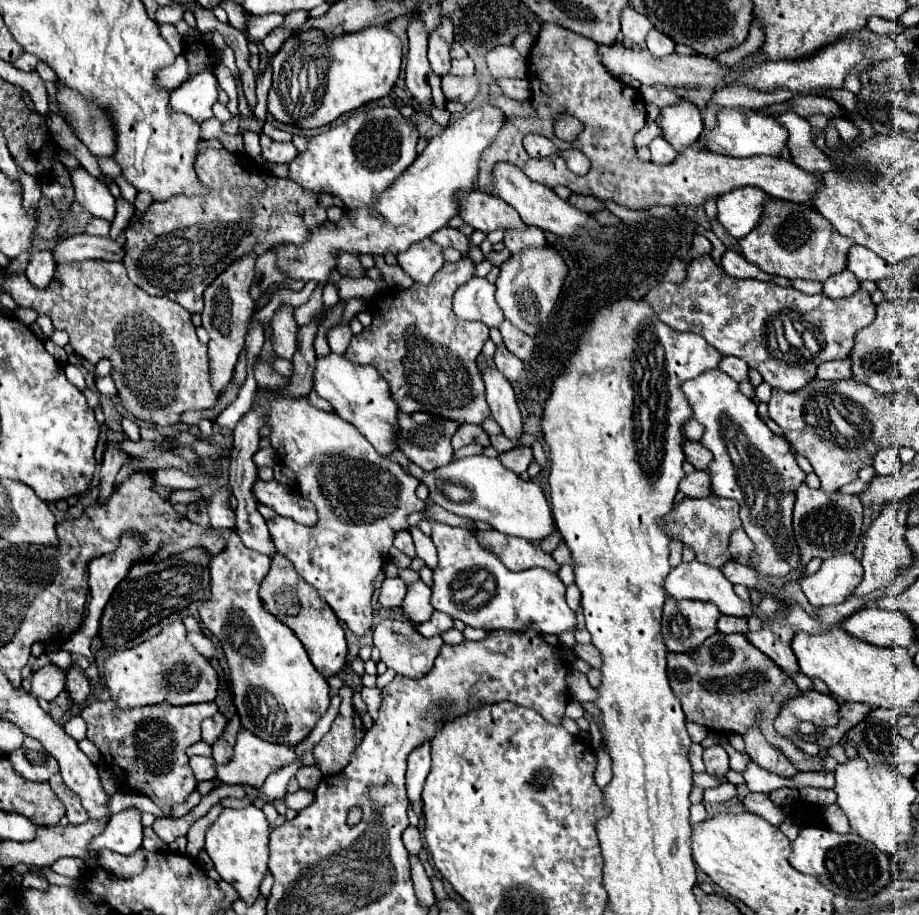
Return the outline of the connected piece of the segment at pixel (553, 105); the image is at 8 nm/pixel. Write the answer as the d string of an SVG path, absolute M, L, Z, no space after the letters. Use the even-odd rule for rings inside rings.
M542 23L538 41L534 43L528 57L528 77L538 117L536 121L508 117L508 125L504 125L500 141L496 141L496 145L484 153L484 161L480 161L478 189L484 193L494 191L492 171L496 163L512 163L522 169L530 181L544 183L550 189L560 183L570 187L570 191L576 195L594 195L602 201L614 201L626 209L646 209L654 205L704 205L710 197L720 197L732 189L748 185L758 187L772 197L810 203L822 189L822 181L814 173L804 171L782 157L756 155L736 159L728 155L716 155L700 145L694 145L688 153L678 155L672 165L640 161L636 157L632 137L646 123L646 107L642 95L606 71L596 41L576 35L556 23ZM558 115L576 117L584 125L584 131L570 143L558 139L554 135L554 123ZM530 133L544 135L560 151L580 149L592 161L590 171L584 177L574 175L566 167L566 161L558 161L558 153L536 161L522 145L522 139Z

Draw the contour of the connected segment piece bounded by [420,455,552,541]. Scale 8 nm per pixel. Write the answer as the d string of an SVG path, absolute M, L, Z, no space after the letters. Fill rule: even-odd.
M472 455L472 457L454 459L436 471L424 473L420 483L424 483L430 489L432 503L444 507L450 513L470 517L476 521L486 521L500 533L526 537L530 541L540 541L552 533L552 513L542 489L536 483L524 481L516 473L506 469L498 457L492 459L486 455ZM440 481L464 485L470 491L470 499L464 503L454 503L446 499L440 491Z

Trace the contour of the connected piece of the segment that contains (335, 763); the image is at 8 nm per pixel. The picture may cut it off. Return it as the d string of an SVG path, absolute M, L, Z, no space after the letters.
M348 685L342 687L342 705L340 713L332 723L332 729L322 737L322 741L314 747L314 759L318 769L324 775L340 773L348 763L352 753L358 747L356 727L354 727L354 709L352 709L352 689Z

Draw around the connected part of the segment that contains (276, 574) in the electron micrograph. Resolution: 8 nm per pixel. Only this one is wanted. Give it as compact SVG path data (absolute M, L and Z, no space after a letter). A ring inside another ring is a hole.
M274 553L274 557L272 557L270 571L260 585L260 599L264 601L264 607L274 617L284 621L298 635L298 639L304 643L304 647L308 651L308 657L322 677L330 679L344 669L348 645L346 645L344 629L342 629L338 617L334 615L332 607L316 593L316 589L312 585L308 585L306 581L302 581L302 577L296 573L292 561L288 557L284 557L282 553Z

